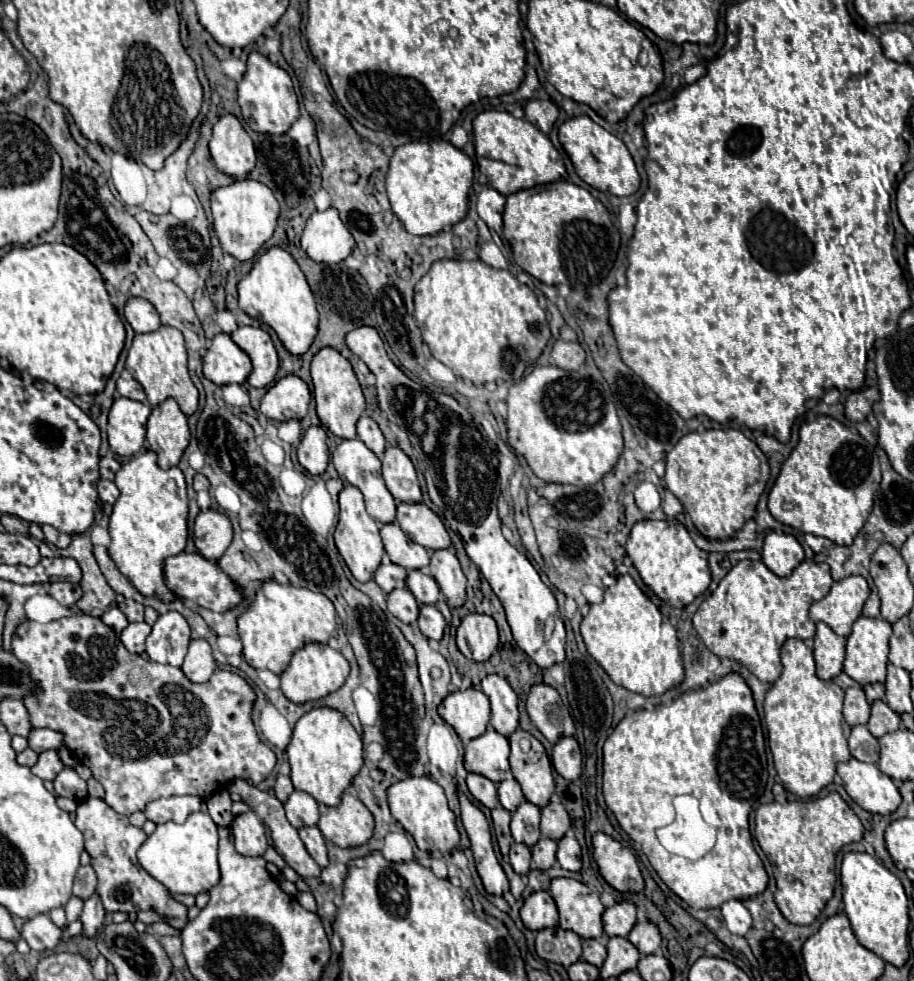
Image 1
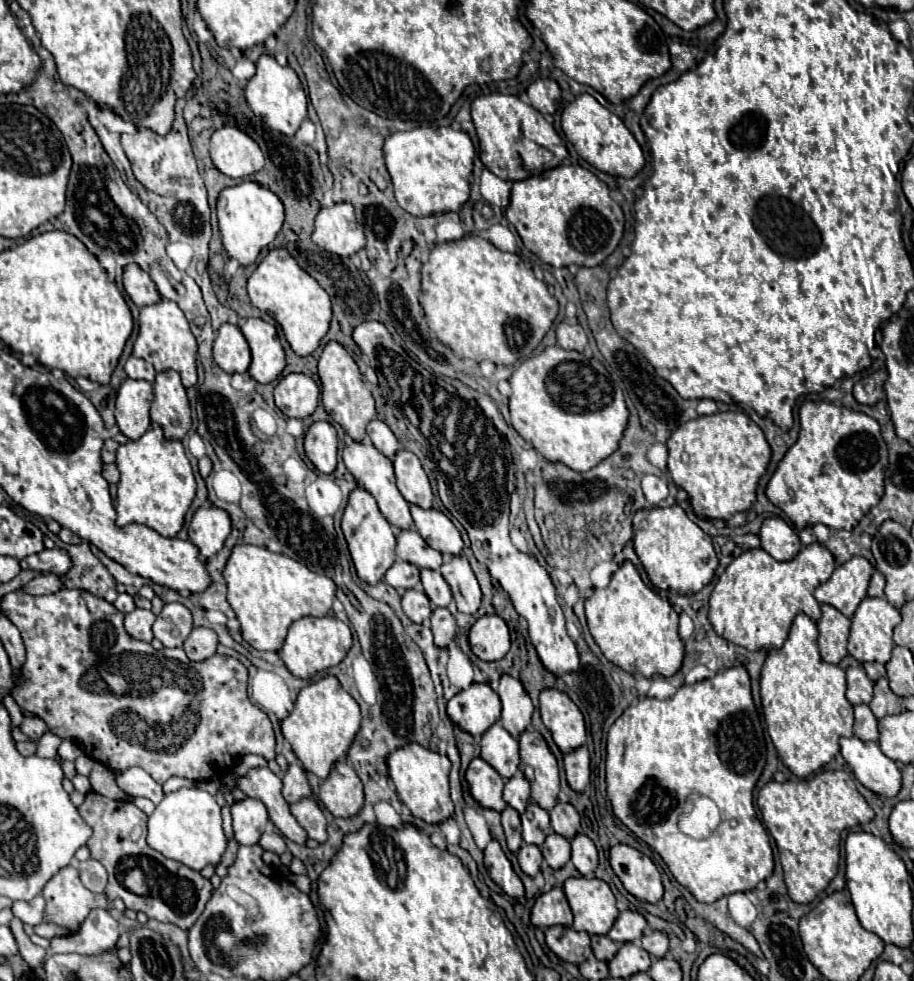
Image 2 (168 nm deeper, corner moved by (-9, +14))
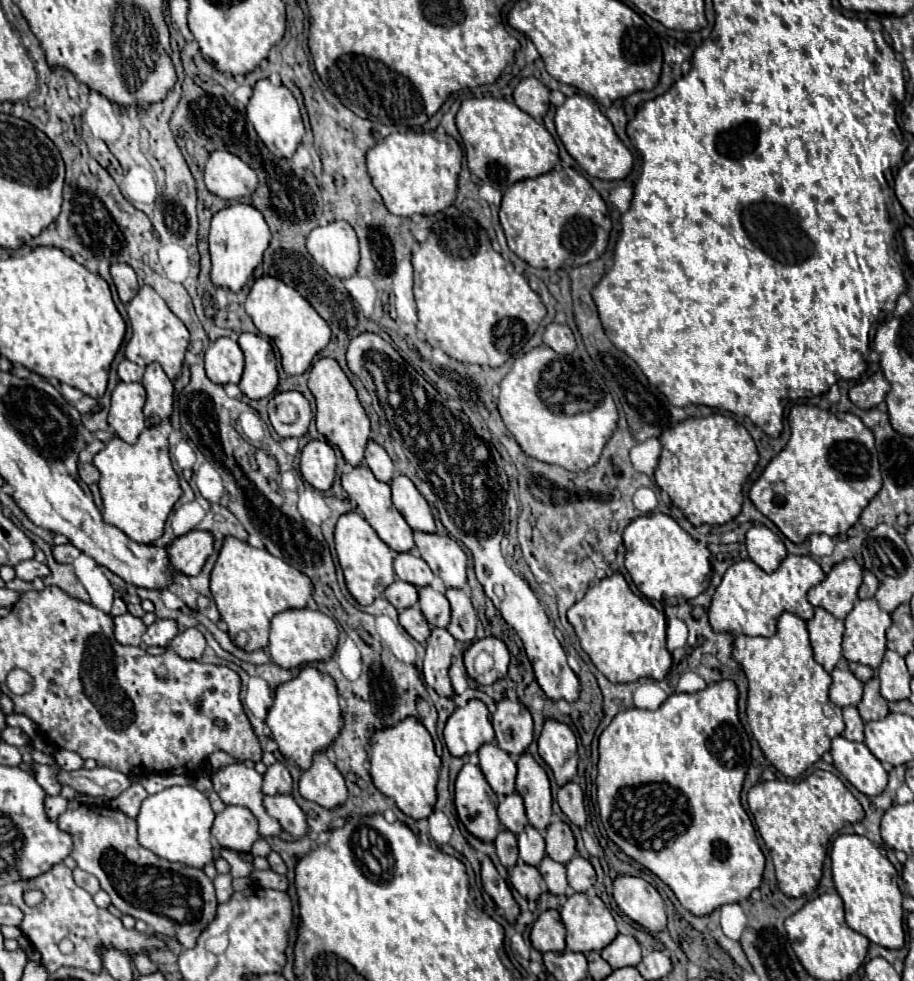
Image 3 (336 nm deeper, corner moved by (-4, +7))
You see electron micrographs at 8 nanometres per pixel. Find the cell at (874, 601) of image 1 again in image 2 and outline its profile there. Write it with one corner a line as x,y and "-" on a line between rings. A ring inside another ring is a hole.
875,572
871,576
871,582
869,582
869,588
867,588
867,596
883,596
883,588
885,588
885,578
881,572

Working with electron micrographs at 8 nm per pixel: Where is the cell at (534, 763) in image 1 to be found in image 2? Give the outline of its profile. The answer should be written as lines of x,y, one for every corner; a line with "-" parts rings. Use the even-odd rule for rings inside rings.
525,730
519,736
521,748
521,770
527,766
533,768
531,780
531,798
543,810
551,810
557,804
559,794
559,768
557,760
551,754
547,742
539,732

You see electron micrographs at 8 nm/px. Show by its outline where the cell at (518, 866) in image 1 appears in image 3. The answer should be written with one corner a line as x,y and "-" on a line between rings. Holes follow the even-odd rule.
518,861
516,867
510,871
510,881
512,881
512,887
526,899
538,899
538,895
542,893
542,887
540,887
542,875
538,873
536,867
526,865
524,861

